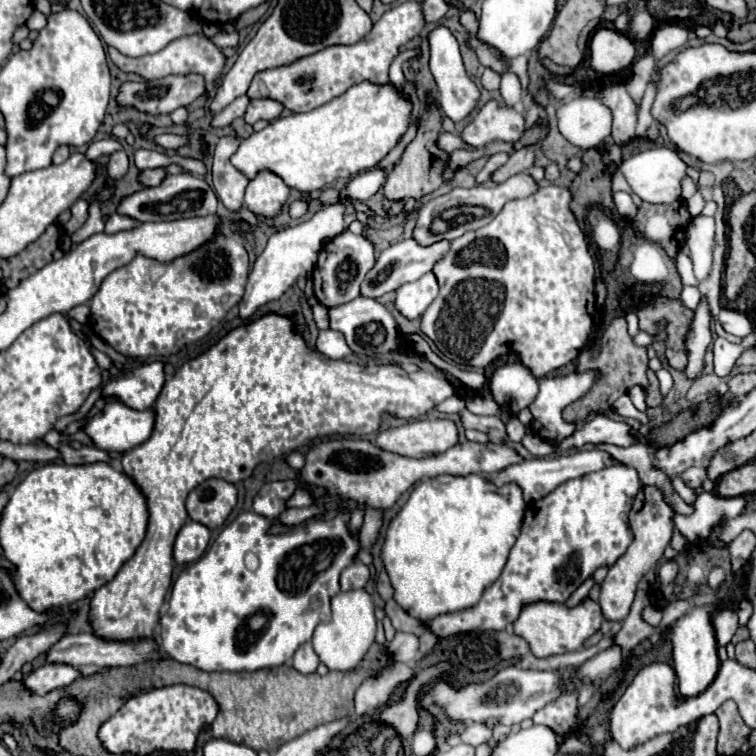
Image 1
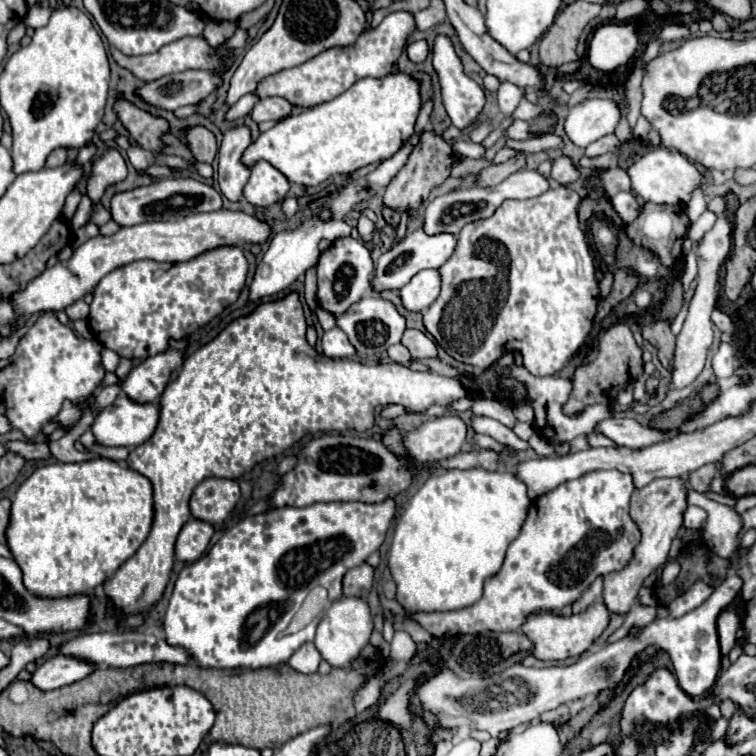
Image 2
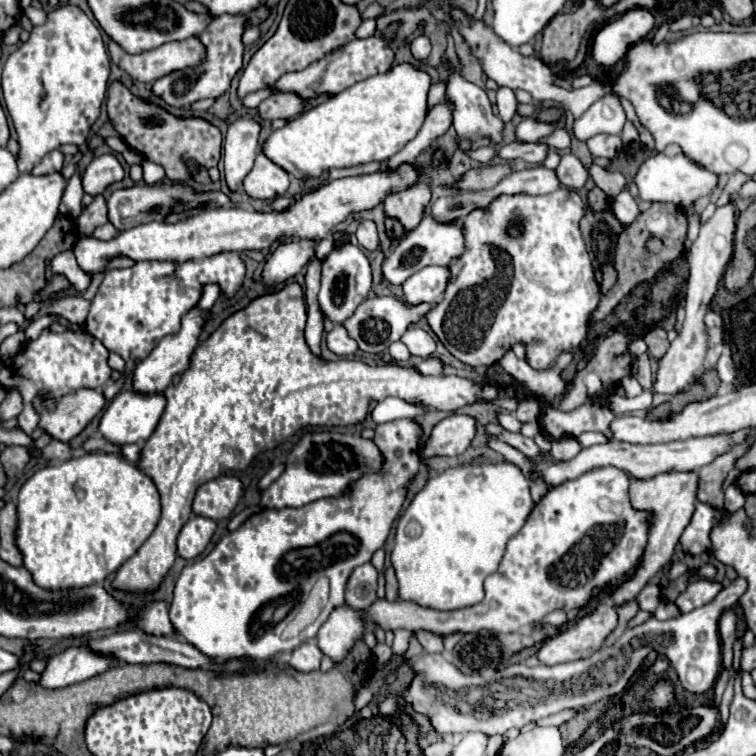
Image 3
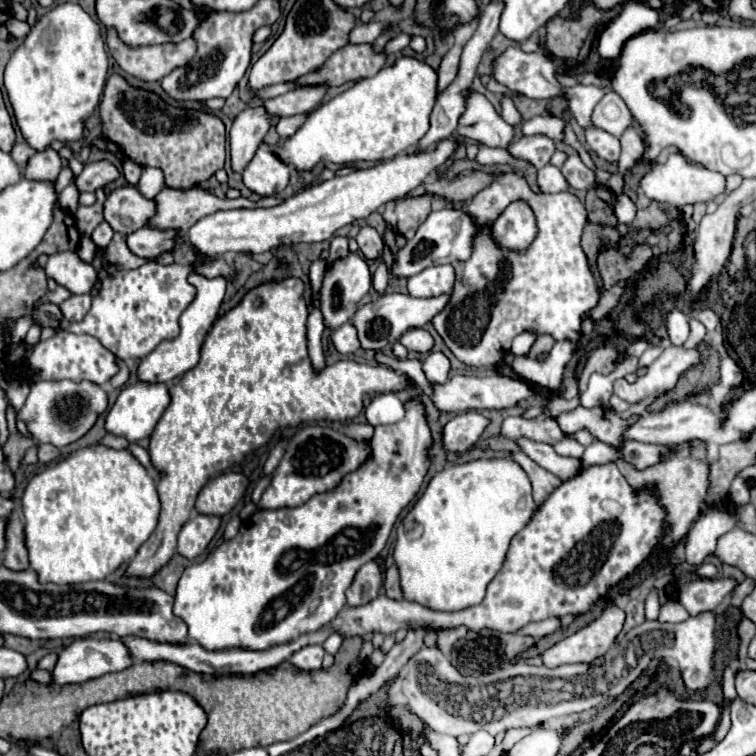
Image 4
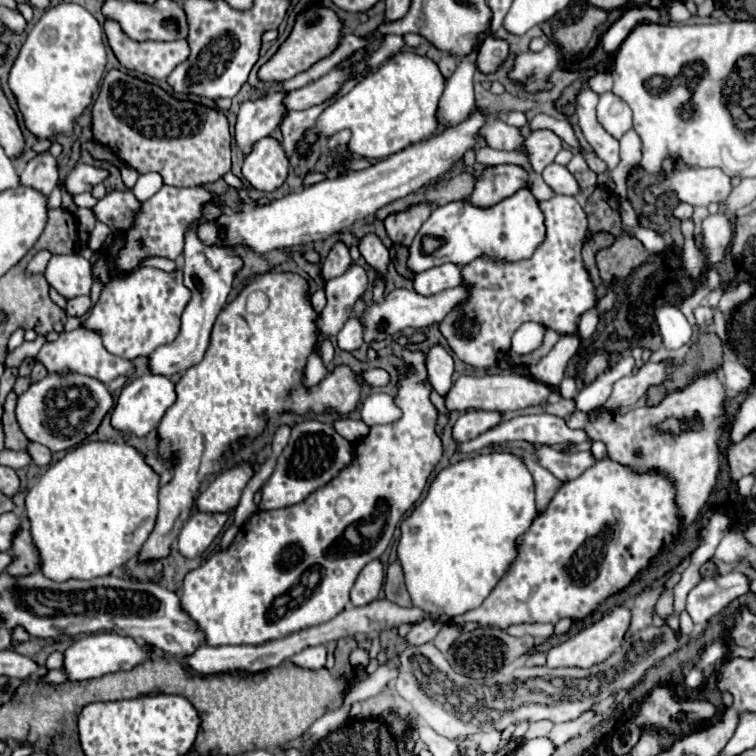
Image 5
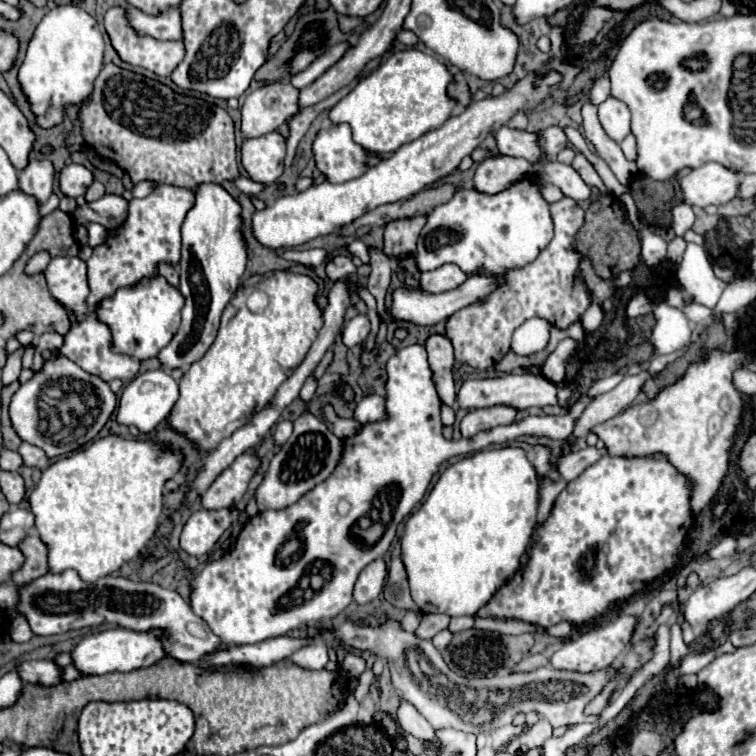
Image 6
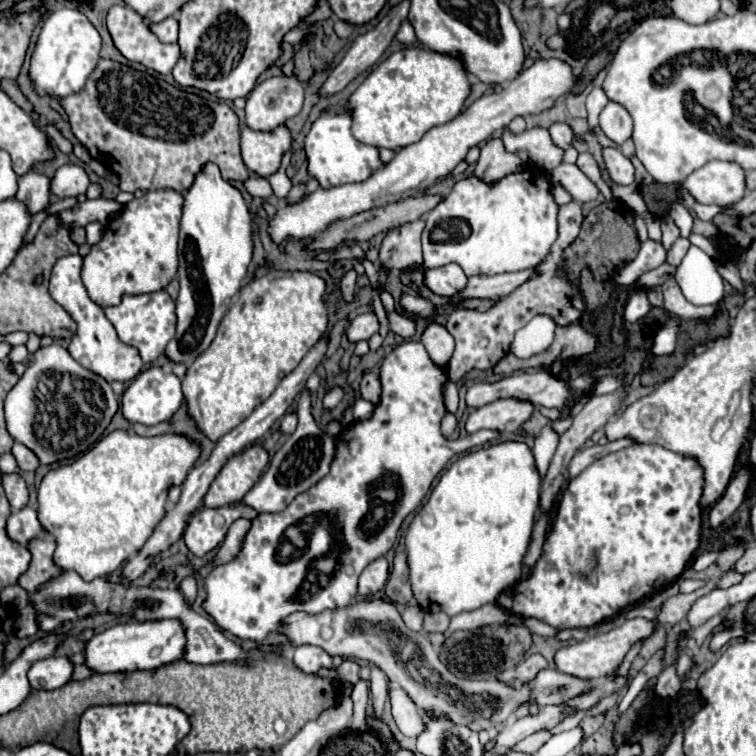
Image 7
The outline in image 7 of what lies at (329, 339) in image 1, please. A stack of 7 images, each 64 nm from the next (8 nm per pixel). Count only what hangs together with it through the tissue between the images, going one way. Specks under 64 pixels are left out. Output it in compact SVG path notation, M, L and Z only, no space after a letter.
M366 312L366 314L356 316L350 322L350 326L346 330L346 336L348 336L348 342L356 344L360 340L370 340L370 336L376 334L376 332L378 332L378 318L376 318L376 314Z

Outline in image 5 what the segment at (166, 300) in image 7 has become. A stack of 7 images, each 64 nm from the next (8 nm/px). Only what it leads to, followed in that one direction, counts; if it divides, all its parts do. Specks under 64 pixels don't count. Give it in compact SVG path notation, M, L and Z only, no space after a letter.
M136 268L128 274L112 276L82 326L92 332L100 332L108 352L126 360L134 360L138 356L150 356L158 346L170 344L178 336L180 314L188 300L190 290L184 286L180 268L174 272Z

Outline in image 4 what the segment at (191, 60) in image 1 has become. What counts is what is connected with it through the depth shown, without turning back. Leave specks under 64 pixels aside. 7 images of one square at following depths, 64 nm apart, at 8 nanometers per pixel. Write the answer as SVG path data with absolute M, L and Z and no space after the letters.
M108 30L106 42L116 64L130 76L136 76L146 82L162 80L174 68L188 64L192 56L196 56L196 42L192 38L182 40L178 44L132 48L132 46L126 46L116 36L116 30Z

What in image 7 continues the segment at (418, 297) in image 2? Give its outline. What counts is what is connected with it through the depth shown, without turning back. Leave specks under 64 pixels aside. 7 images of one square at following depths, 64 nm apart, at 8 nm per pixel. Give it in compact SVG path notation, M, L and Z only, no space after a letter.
M446 264L424 272L424 284L438 296L452 296L466 286L468 278L458 264Z

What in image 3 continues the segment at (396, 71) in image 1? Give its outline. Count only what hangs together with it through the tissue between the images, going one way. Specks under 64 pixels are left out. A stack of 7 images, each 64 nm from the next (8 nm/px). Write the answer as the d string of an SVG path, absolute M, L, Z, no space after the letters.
M426 36L414 38L412 44L410 44L410 52L412 52L412 56L414 56L416 60L420 60L420 62L426 60L428 54L430 54L430 40L428 40Z

